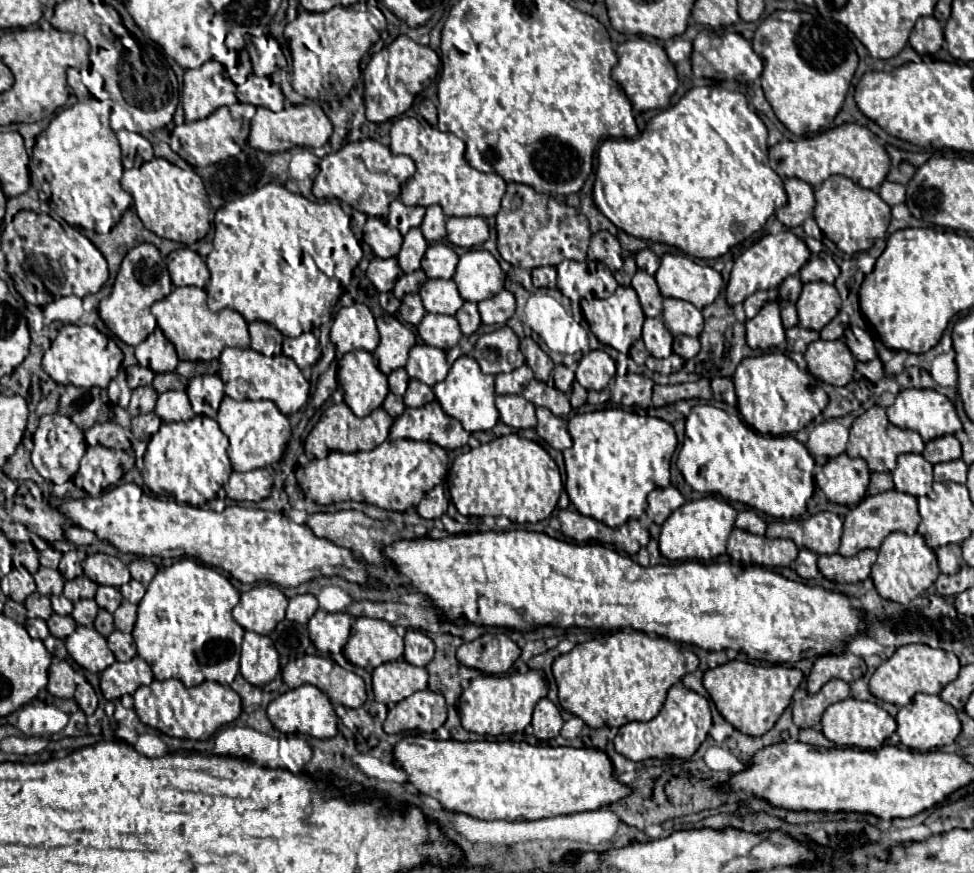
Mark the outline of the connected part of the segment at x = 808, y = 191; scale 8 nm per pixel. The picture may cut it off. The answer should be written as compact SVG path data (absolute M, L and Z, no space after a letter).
M787 178L785 180L785 192L789 202L775 212L777 220L785 228L795 228L801 226L807 218L813 216L815 208L815 198L813 198L813 188L797 178Z

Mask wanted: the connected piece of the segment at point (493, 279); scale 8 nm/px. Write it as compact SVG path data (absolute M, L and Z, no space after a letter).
M469 250L459 258L453 282L463 300L481 302L503 290L505 274L487 250Z

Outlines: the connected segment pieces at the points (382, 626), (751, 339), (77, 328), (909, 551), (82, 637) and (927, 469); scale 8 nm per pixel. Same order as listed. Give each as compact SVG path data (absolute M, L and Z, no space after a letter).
M357 618L343 654L351 664L372 671L403 656L404 639L391 624L375 618Z
M777 302L765 304L759 314L747 320L747 344L753 350L769 350L785 342L785 328L781 324Z
M65 324L59 328L57 338L43 356L43 370L57 384L73 384L81 388L91 388L91 386L107 388L107 384L117 376L121 360L123 352L119 350L119 346L111 338L101 334L95 326Z
M893 532L883 540L879 548L879 558L871 570L871 580L881 598L899 604L909 604L911 600L921 596L937 580L939 574L941 572L937 566L935 552L925 544L919 534L909 536L903 532Z
M77 626L71 636L65 638L69 656L89 672L103 672L115 662L107 640L93 626Z
M901 454L893 470L893 482L899 492L915 498L925 496L933 486L933 466L921 454Z

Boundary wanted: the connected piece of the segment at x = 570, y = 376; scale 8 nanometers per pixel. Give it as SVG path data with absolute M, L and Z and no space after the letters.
M557 364L555 370L553 370L553 376L555 376L555 386L561 390L561 392L569 392L571 390L571 384L575 380L575 374L563 366L563 364Z

